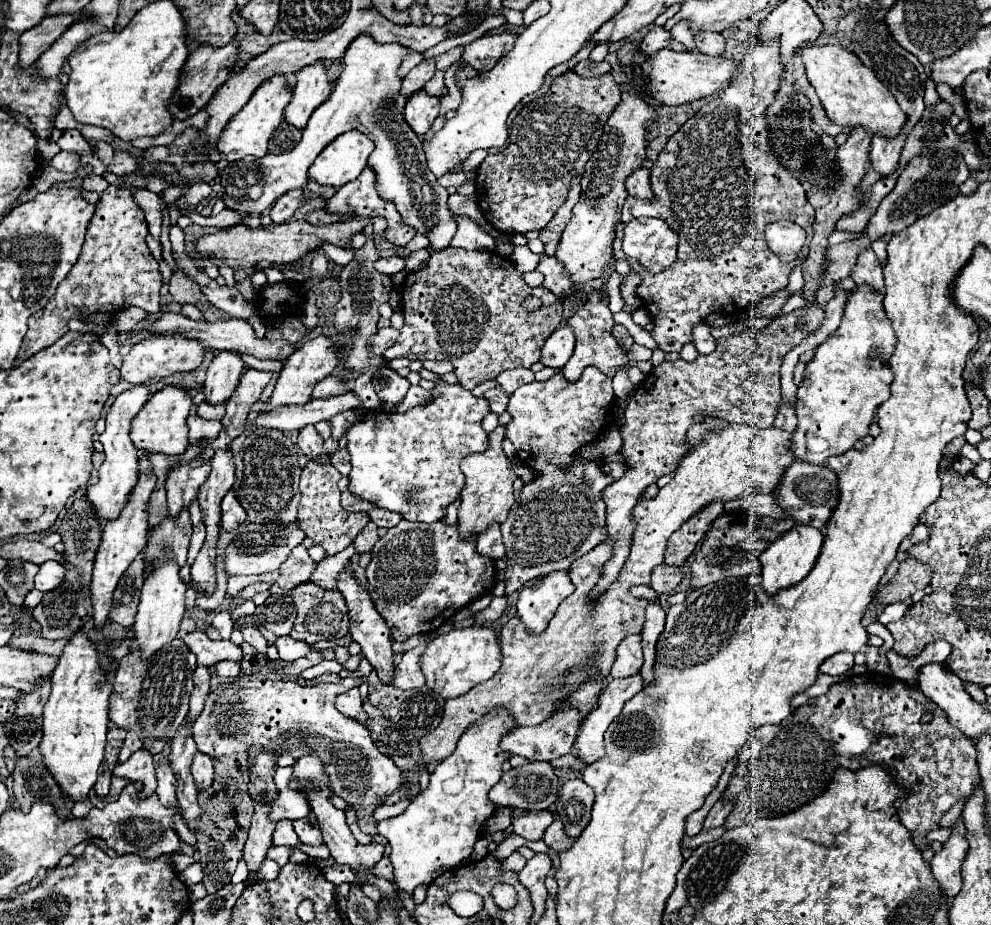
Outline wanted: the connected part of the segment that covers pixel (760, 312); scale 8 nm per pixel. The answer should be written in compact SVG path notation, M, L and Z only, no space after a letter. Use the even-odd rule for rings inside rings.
M787 289L775 291L773 295L767 295L765 299L761 299L753 307L751 315L755 315L755 317L777 317L777 313L783 309L783 305L789 301L789 297L791 297L791 293Z

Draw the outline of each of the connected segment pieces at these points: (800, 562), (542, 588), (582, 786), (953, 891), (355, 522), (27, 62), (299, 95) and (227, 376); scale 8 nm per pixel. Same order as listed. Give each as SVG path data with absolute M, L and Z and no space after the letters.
M795 523L793 529L789 529L785 535L775 539L761 555L761 565L763 565L763 589L773 595L783 587L791 587L799 583L815 565L815 559L821 551L823 543L823 533L815 527Z
M567 571L549 573L535 581L531 587L523 587L517 601L517 615L523 621L525 629L533 635L539 635L549 625L559 603L575 591Z
M569 779L563 783L557 799L557 815L565 823L571 837L579 837L587 827L593 809L593 789L581 779Z
M959 821L953 827L949 841L943 845L943 851L937 853L931 861L933 877L937 879L941 891L947 899L953 899L961 891L961 863L967 855L967 841L965 841L965 827Z
M307 461L301 475L301 503L297 513L297 525L305 531L307 537L311 537L317 545L321 545L327 555L335 555L343 551L349 543L353 543L357 533L369 521L367 513L351 513L341 507L339 503L341 493L337 489L339 479L341 475L331 463L317 463L317 461Z
M81 13L45 17L41 25L25 31L19 37L19 67L29 69L39 59L39 55L47 51L49 45L59 39L59 35L63 35L63 31L77 19L77 15Z
M323 61L305 65L297 73L297 85L293 89L293 99L285 107L285 121L303 129L311 117L311 113L329 97L331 85L327 79L327 67Z
M217 351L205 377L203 391L207 395L207 403L225 403L233 389L239 383L239 377L243 373L243 359L235 351Z

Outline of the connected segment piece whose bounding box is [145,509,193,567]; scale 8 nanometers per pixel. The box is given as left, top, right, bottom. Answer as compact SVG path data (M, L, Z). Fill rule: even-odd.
M189 509L181 511L181 515L173 517L167 515L161 525L153 527L149 533L149 543L145 547L145 559L153 561L165 547L173 549L173 555L183 567L187 563L187 549L189 549L189 539L191 539L191 515Z

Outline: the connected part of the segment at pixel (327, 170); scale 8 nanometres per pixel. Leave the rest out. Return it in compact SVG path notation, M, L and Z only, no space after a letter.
M347 131L333 139L309 167L309 177L321 185L341 187L355 181L367 167L373 141L361 131Z

